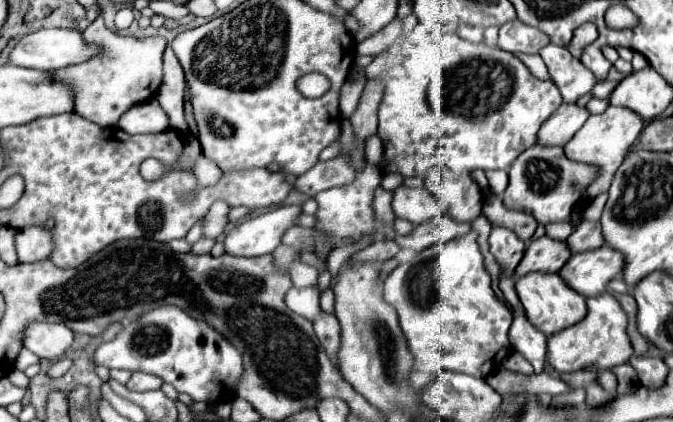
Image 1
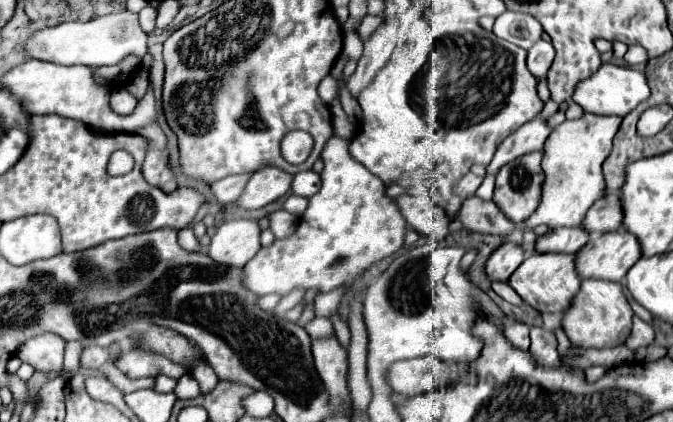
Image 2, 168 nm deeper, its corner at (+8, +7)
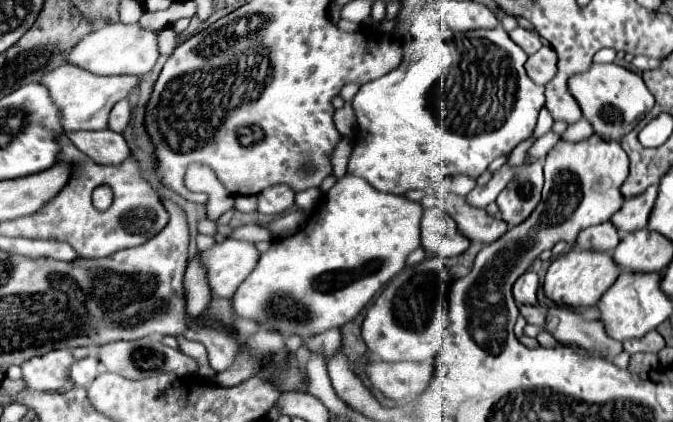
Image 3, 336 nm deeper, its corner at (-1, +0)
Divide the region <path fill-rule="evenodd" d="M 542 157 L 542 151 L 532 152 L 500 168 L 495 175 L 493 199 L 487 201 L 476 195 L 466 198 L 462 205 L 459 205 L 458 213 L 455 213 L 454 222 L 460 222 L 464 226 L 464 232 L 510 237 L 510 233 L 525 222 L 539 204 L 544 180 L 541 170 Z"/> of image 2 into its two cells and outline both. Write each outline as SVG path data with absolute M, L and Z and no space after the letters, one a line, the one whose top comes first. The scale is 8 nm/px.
M542 151L532 152L530 155L520 156L513 163L506 164L500 168L495 175L495 190L493 191L493 202L502 211L503 216L517 224L521 224L531 216L531 213L539 204L542 194L544 176L541 170Z
M476 195L466 198L462 205L459 205L454 222L460 222L464 226L464 232L504 237L510 237L510 233L519 226L503 216L493 200L483 200Z

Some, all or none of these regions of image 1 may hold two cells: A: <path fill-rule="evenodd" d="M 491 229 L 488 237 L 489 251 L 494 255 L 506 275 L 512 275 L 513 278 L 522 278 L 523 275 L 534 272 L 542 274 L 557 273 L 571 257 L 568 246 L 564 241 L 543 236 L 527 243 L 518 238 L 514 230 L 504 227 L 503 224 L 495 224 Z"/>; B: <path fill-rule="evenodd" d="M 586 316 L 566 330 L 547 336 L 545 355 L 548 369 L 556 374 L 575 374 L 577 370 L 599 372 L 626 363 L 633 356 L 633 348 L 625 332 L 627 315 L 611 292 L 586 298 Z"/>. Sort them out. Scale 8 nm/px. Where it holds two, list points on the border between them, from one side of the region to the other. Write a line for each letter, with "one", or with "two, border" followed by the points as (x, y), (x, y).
A: two, border (528, 243), (520, 259), (512, 274)
B: one

